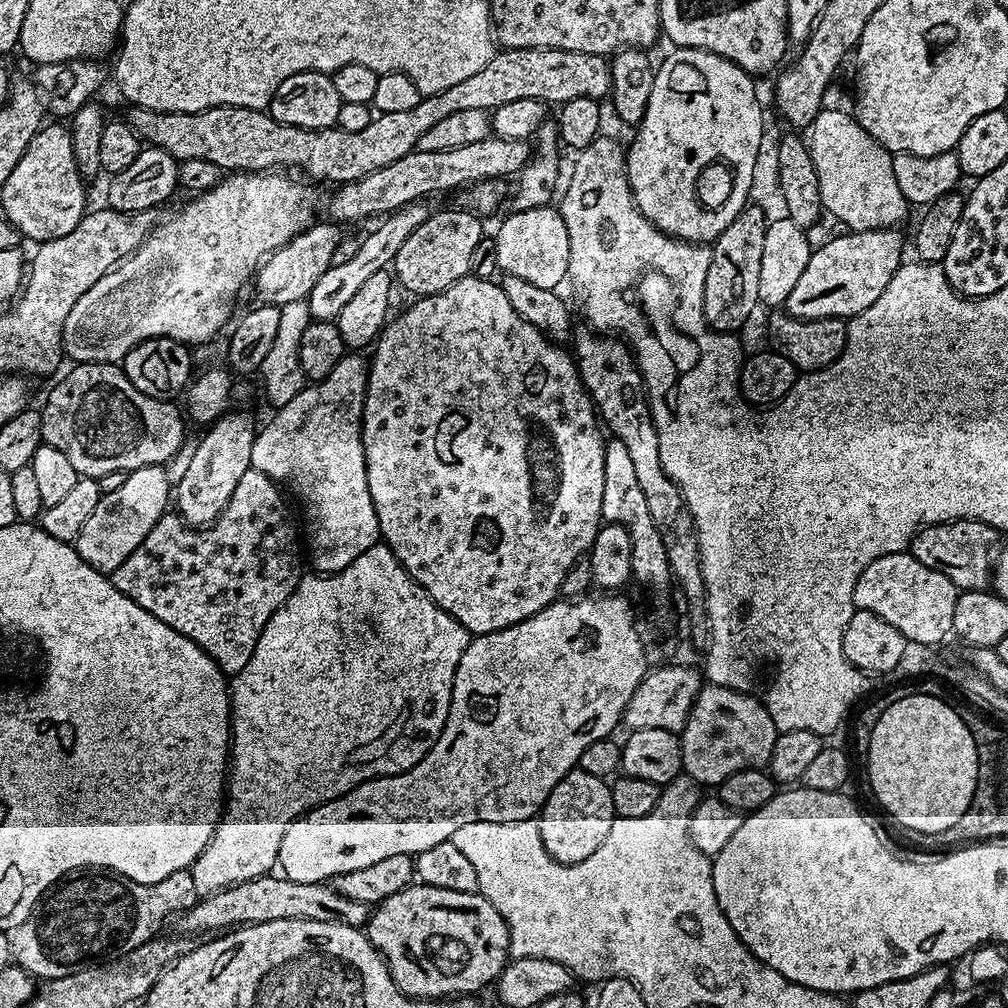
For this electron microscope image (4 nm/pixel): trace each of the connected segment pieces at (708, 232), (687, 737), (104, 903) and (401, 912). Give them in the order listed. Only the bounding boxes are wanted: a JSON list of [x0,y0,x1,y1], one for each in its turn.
[[626,48,764,246],[679,683,778,786],[10,870,201,982],[366,882,510,1000]]

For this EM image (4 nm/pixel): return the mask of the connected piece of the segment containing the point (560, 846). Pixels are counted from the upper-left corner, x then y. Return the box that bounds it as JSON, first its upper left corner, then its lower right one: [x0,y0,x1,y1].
[538,770,616,864]

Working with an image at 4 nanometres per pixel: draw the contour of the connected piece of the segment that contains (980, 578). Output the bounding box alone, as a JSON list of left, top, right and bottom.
[910,520,998,590]

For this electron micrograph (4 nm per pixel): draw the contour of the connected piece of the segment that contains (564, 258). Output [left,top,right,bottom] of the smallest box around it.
[496,206,570,289]

